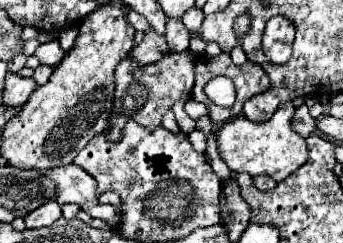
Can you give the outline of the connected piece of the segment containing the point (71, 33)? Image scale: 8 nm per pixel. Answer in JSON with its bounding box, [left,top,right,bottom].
[59,25,77,51]

